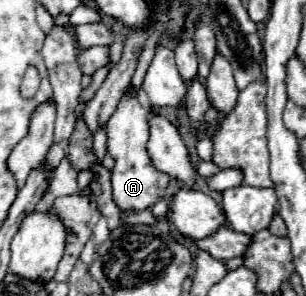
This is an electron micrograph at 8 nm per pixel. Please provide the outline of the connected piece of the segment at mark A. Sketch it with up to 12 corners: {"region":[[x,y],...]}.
{"region":[[133,87],[105,123],[113,201],[145,211],[167,197],[171,177],[147,155]]}

